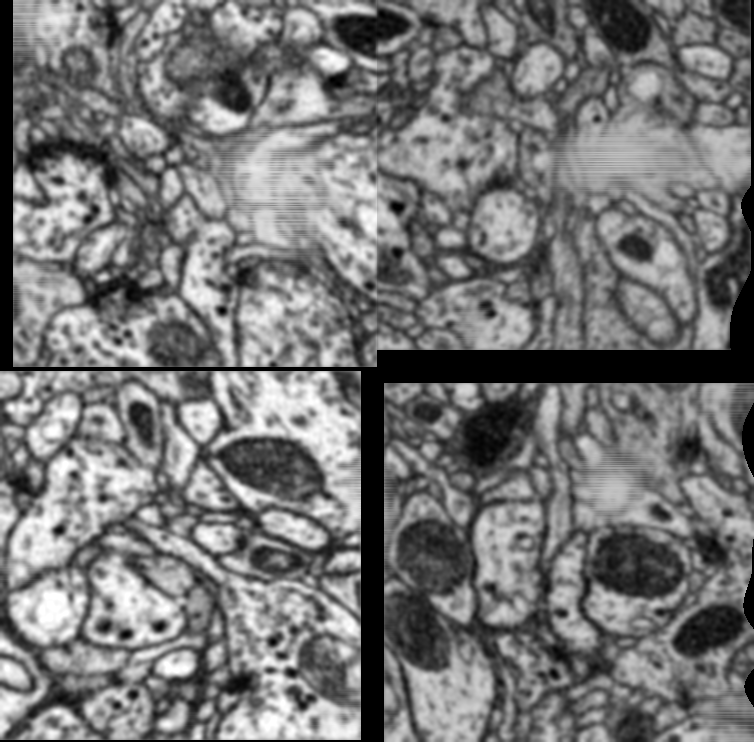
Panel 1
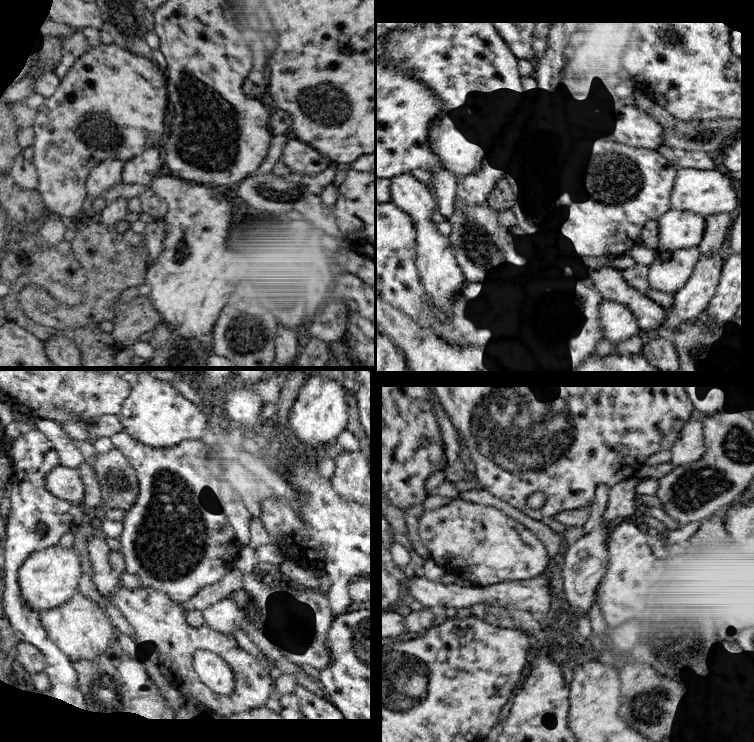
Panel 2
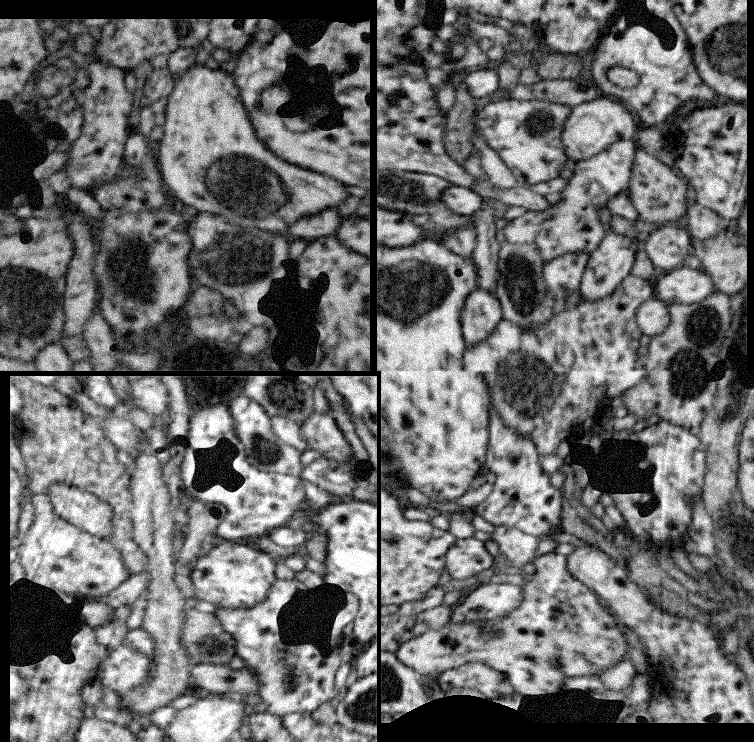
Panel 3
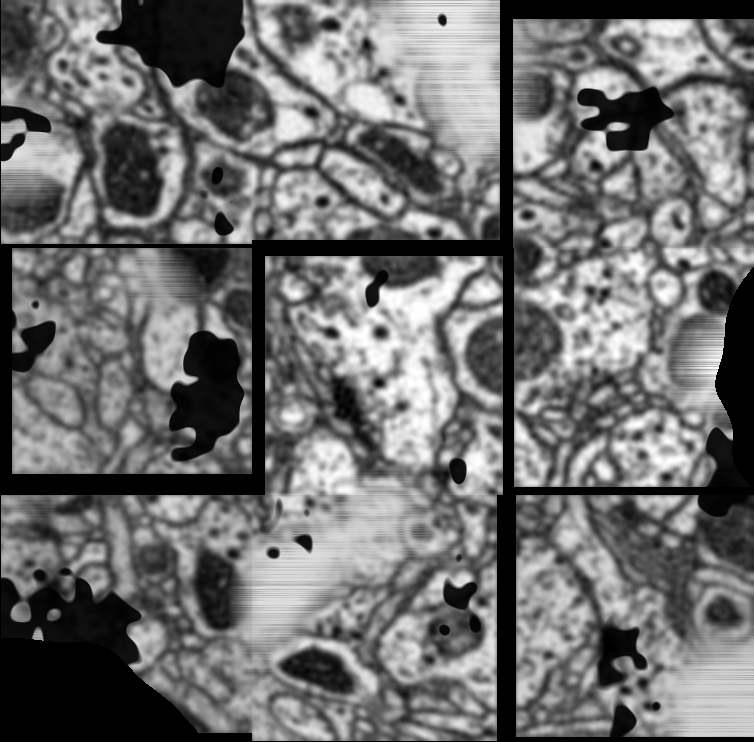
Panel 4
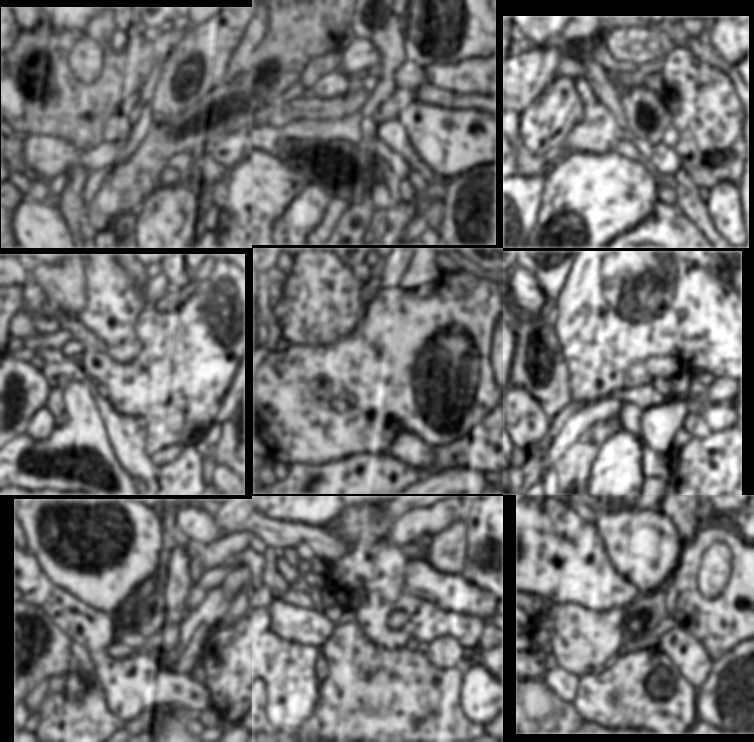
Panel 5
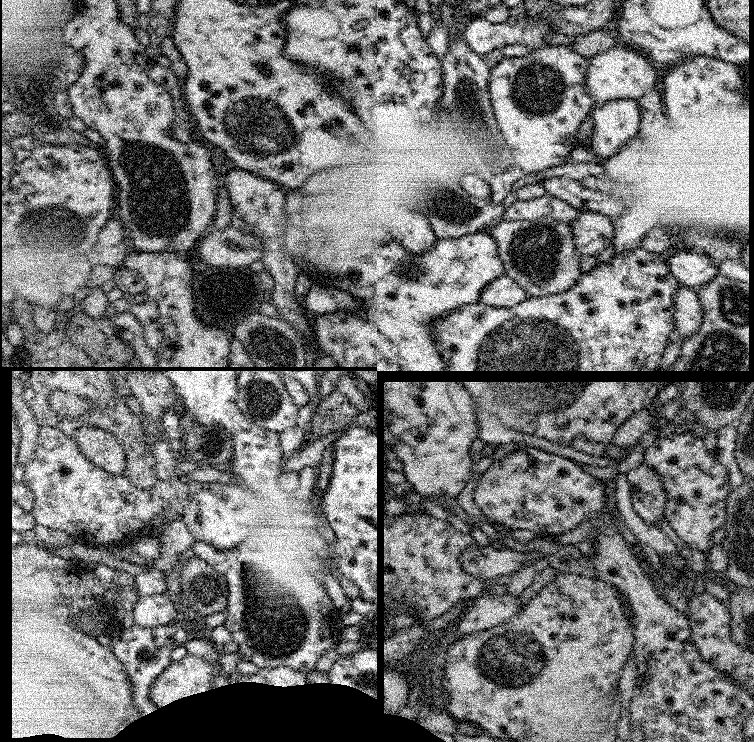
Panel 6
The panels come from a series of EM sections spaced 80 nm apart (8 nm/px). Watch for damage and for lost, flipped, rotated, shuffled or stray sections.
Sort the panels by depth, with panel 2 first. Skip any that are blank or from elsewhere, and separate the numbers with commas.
2, 6, 4, 3, 1, 5

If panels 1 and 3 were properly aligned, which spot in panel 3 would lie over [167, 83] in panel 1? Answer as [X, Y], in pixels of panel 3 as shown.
[569, 623]

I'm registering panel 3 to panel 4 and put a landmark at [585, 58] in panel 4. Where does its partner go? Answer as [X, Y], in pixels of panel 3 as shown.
[588, 89]

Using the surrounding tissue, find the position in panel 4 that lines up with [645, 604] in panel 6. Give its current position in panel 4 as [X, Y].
[612, 579]

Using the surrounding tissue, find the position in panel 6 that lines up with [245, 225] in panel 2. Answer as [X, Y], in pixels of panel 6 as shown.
[222, 284]

